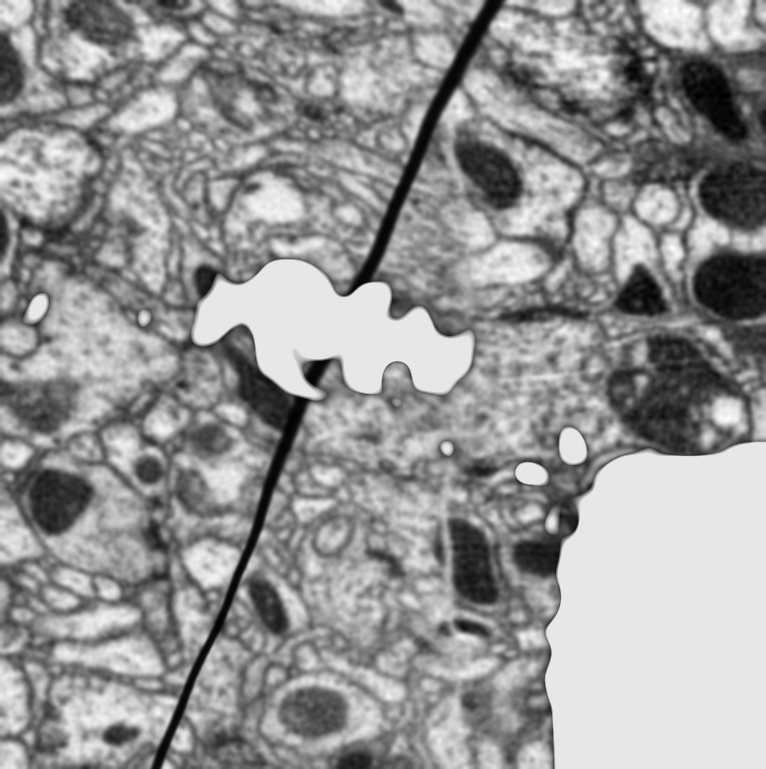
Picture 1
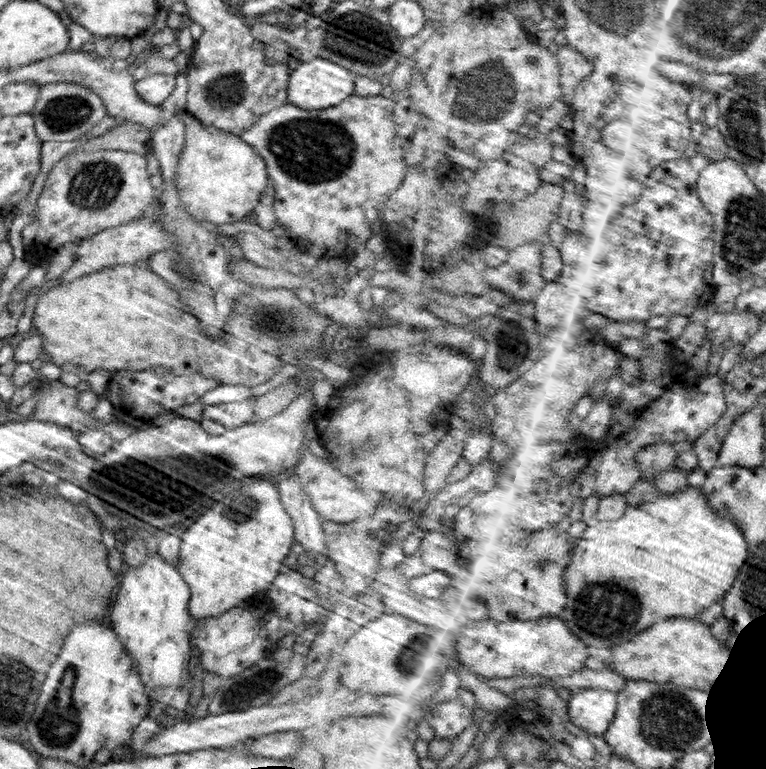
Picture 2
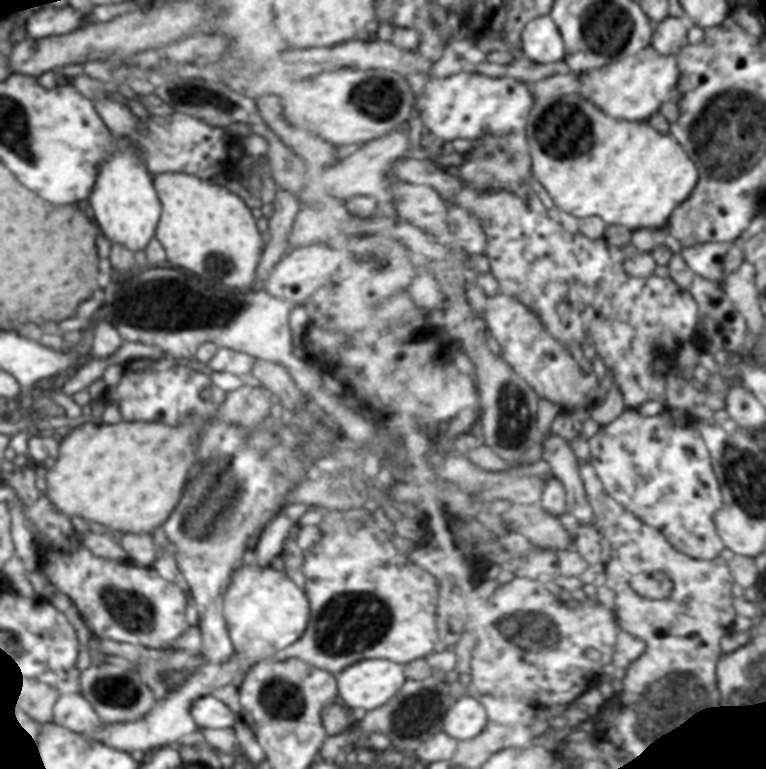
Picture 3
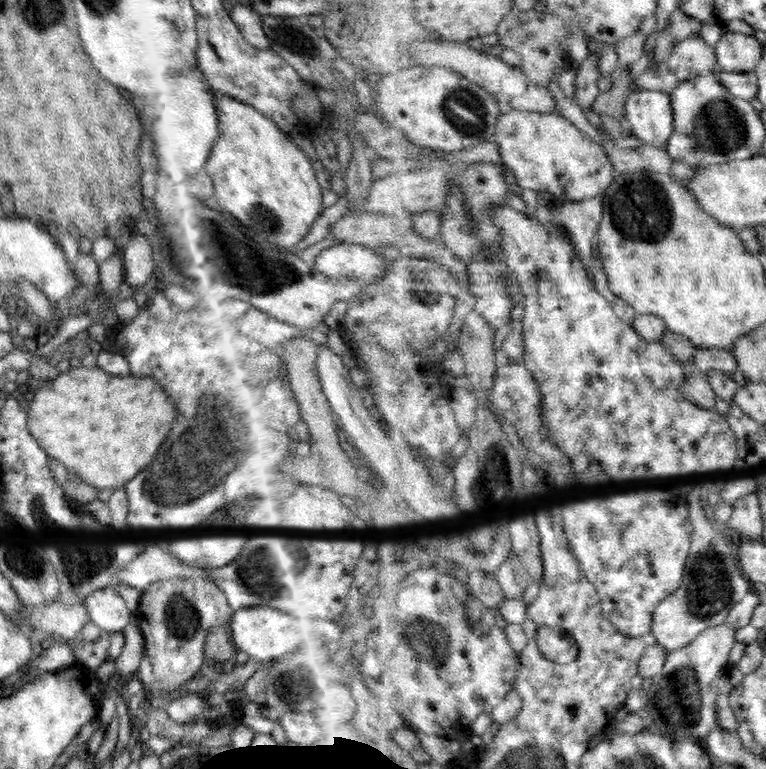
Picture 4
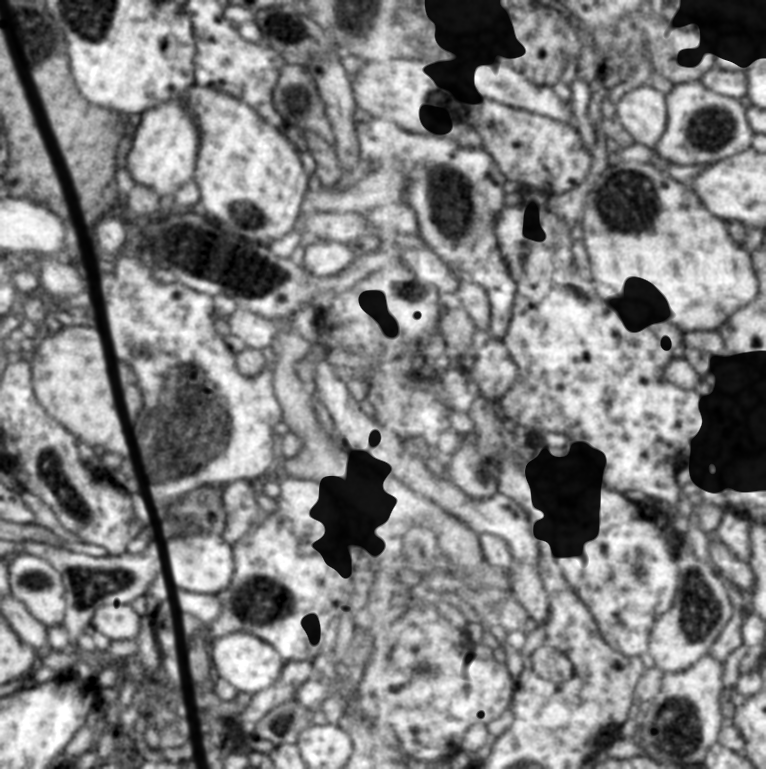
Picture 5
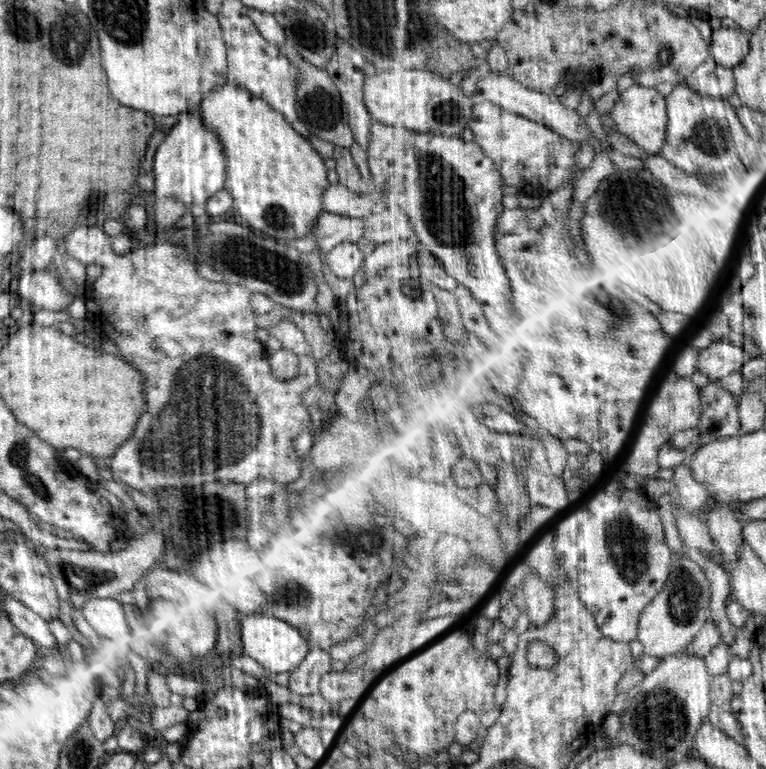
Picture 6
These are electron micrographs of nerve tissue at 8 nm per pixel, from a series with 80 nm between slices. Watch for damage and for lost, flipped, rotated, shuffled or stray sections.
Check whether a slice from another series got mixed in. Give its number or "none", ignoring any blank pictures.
1

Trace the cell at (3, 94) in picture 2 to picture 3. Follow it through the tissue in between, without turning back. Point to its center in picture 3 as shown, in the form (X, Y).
(72, 712)

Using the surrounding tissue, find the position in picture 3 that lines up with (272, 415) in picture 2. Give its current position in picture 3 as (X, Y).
(261, 356)

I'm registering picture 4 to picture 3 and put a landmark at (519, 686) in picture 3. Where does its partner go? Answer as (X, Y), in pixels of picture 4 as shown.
(397, 700)

